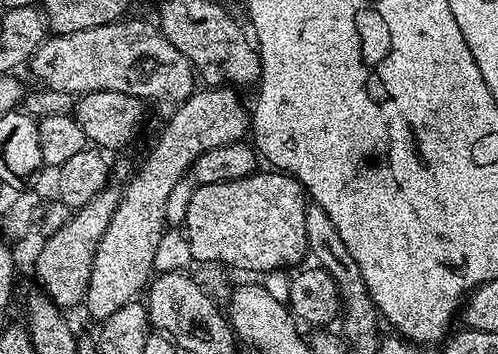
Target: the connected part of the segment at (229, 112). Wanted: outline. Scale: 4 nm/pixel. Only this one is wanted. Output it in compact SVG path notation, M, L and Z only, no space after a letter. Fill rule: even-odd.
M225 85L223 87L210 87L205 86L201 89L196 89L189 96L188 99L185 99L179 104L175 109L176 112L168 119L168 124L164 127L164 132L156 139L156 148L149 153L148 156L144 159L144 164L136 171L136 176L129 181L128 184L124 187L124 192L121 190L119 192L117 201L116 201L116 212L110 217L110 225L106 225L106 233L102 233L102 241L96 247L96 253L94 255L94 265L92 266L92 272L90 273L90 281L88 282L88 293L86 296L86 308L90 314L96 318L96 321L106 320L112 313L118 311L121 307L126 305L128 302L135 300L137 296L141 294L147 288L150 280L153 278L154 272L157 270L156 267L156 254L160 251L160 242L164 239L164 227L166 228L166 197L170 197L170 189L174 189L174 185L179 179L185 178L189 174L192 162L196 160L202 153L206 153L206 149L218 149L218 145L230 145L231 143L241 142L249 134L250 131L250 111L246 106L244 108L244 103L240 100L240 95L235 86Z

